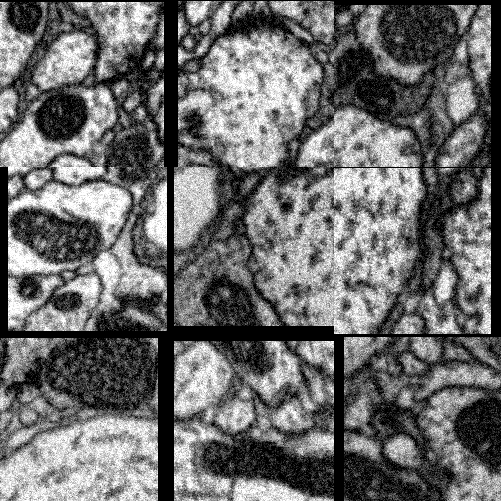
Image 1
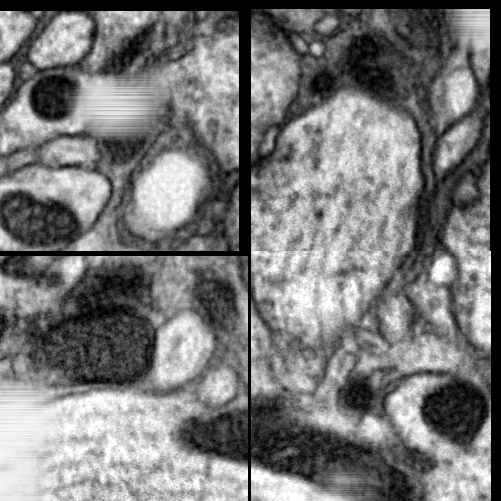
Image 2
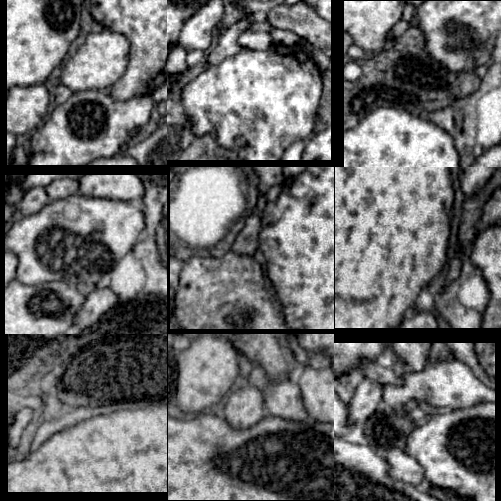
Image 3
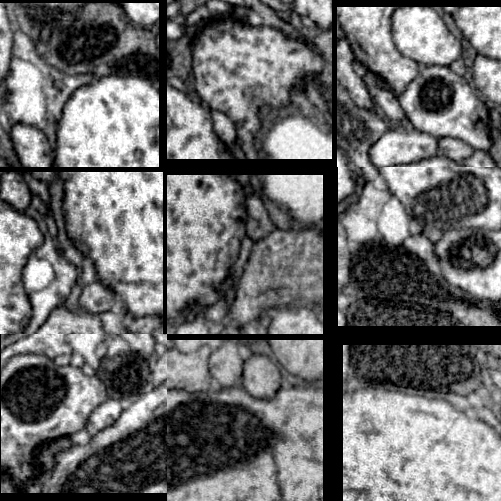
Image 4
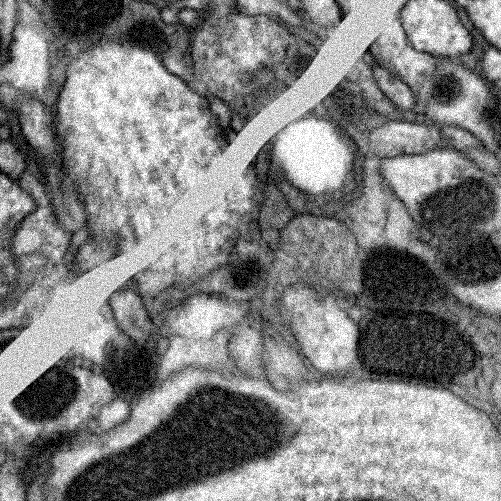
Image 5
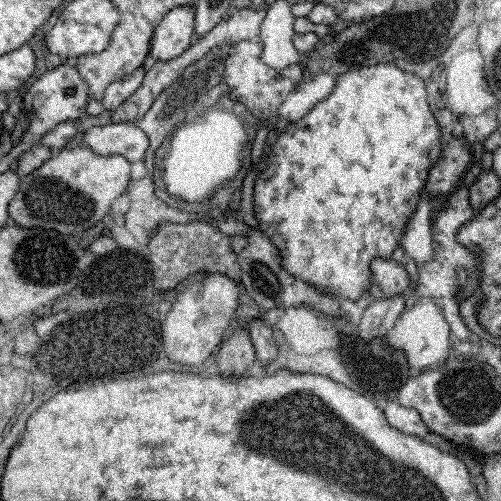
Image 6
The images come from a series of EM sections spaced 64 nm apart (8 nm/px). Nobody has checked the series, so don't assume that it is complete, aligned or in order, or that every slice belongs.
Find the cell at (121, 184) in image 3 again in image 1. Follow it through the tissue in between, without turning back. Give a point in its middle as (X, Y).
(77, 167)

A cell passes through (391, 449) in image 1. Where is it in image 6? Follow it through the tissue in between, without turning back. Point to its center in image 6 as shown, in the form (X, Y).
(408, 421)

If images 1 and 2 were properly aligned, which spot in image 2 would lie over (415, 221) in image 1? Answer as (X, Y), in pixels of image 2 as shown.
(410, 215)

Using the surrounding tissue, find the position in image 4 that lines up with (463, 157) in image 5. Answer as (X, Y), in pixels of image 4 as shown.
(451, 164)

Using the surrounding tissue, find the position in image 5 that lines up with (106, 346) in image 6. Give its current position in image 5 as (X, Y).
(407, 348)

